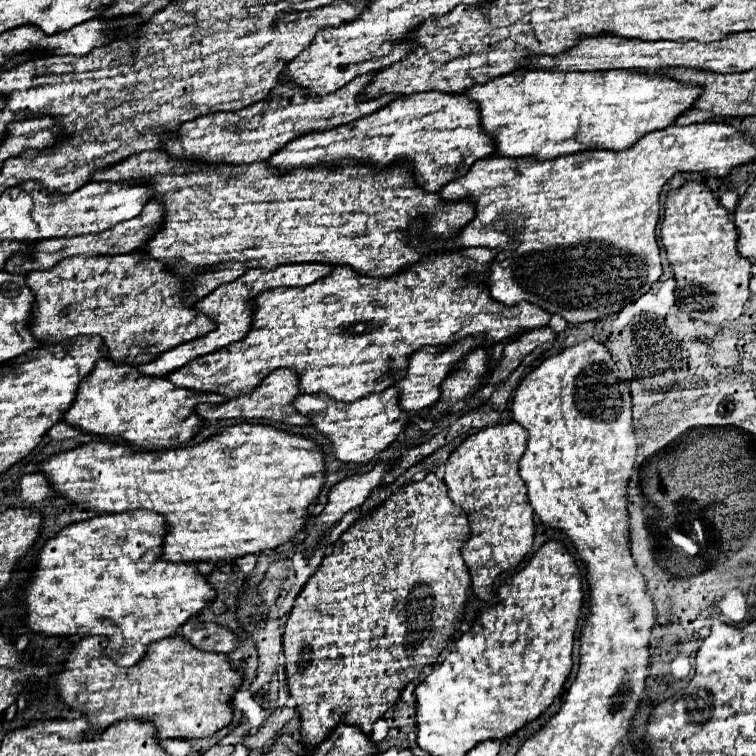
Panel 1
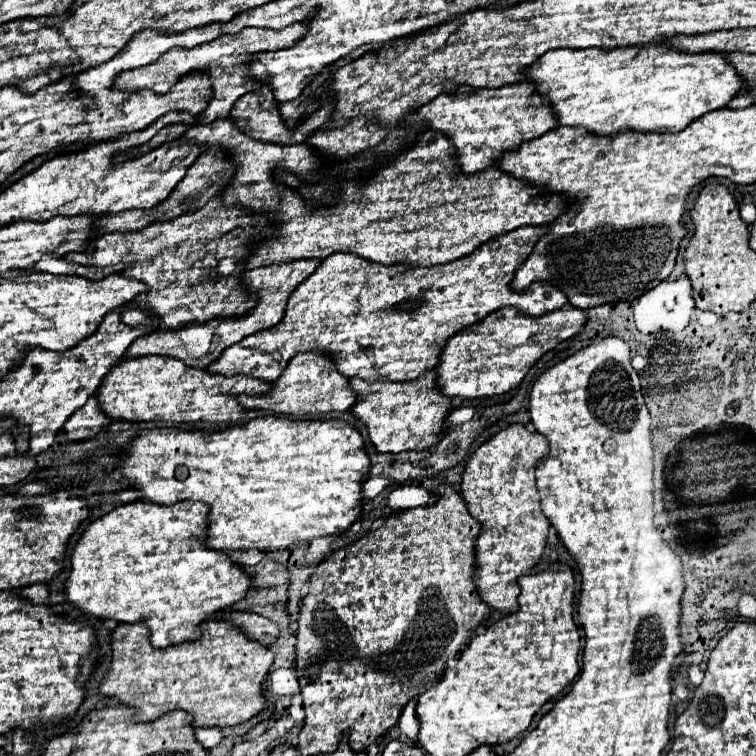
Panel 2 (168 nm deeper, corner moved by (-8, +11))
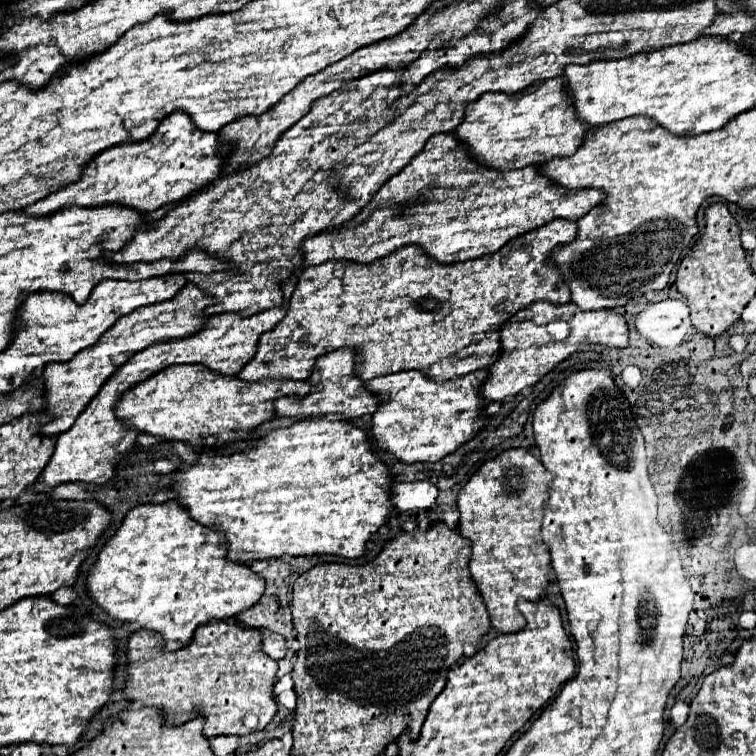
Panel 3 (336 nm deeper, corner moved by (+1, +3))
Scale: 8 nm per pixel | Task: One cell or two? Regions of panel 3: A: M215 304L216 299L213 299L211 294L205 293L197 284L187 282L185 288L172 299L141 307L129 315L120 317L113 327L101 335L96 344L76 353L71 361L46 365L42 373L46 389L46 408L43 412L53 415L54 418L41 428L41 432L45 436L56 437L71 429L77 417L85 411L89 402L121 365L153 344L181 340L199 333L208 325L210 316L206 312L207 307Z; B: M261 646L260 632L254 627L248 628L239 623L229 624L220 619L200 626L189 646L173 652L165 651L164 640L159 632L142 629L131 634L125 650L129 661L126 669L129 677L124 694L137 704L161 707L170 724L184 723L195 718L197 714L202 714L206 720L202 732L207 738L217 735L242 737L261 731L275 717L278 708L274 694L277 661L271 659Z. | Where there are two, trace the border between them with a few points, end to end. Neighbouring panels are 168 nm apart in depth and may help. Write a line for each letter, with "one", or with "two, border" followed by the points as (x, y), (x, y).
A: one
B: one

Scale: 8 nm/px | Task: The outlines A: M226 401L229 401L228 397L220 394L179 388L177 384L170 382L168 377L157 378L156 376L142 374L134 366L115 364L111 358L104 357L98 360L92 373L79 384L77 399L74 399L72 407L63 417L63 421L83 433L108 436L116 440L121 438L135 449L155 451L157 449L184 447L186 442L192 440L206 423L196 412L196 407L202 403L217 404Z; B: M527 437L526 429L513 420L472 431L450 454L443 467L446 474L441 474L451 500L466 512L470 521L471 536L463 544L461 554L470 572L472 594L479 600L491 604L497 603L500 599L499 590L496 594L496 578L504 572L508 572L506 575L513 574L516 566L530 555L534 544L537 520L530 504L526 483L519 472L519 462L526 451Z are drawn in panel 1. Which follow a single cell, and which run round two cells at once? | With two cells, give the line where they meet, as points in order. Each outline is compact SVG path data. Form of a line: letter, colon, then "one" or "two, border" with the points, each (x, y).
A: one
B: one

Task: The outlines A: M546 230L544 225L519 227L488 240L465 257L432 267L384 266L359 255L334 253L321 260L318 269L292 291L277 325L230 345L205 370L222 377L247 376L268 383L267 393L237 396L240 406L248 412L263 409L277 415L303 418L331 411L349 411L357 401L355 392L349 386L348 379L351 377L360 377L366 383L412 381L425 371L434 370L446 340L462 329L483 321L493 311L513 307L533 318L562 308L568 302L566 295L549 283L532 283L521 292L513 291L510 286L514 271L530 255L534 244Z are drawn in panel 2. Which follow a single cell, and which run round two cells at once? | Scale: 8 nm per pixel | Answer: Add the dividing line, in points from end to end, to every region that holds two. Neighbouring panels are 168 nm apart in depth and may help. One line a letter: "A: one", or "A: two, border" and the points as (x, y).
A: two, border (348, 378), (331, 364), (322, 350), (314, 350), (298, 352), (277, 379), (269, 384)

